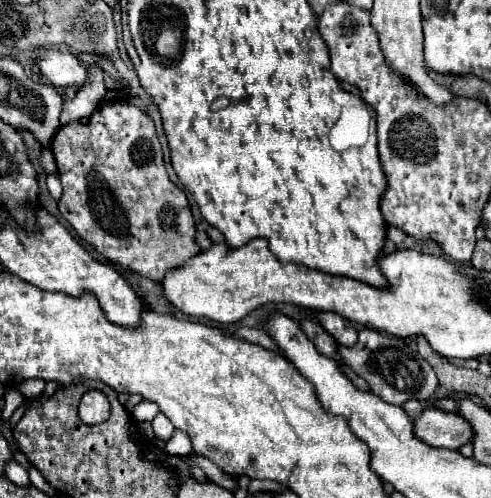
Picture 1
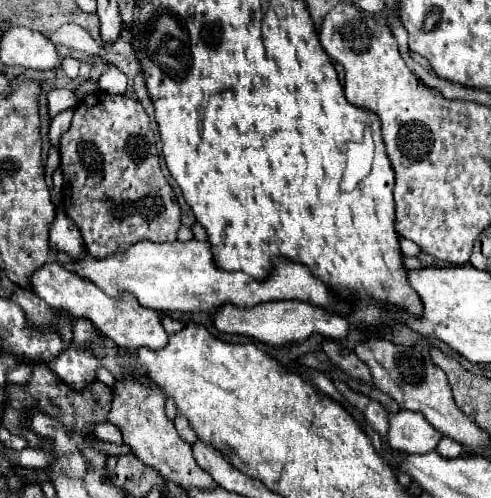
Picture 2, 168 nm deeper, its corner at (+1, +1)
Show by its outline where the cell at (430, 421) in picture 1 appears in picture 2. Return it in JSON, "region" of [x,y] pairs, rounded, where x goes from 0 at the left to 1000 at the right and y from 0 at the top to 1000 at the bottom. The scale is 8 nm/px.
{"region":[[[819,821],[807,833],[794,833],[790,890],[794,898],[823,910],[876,910],[888,902],[904,869],[888,865],[864,833]]]}

